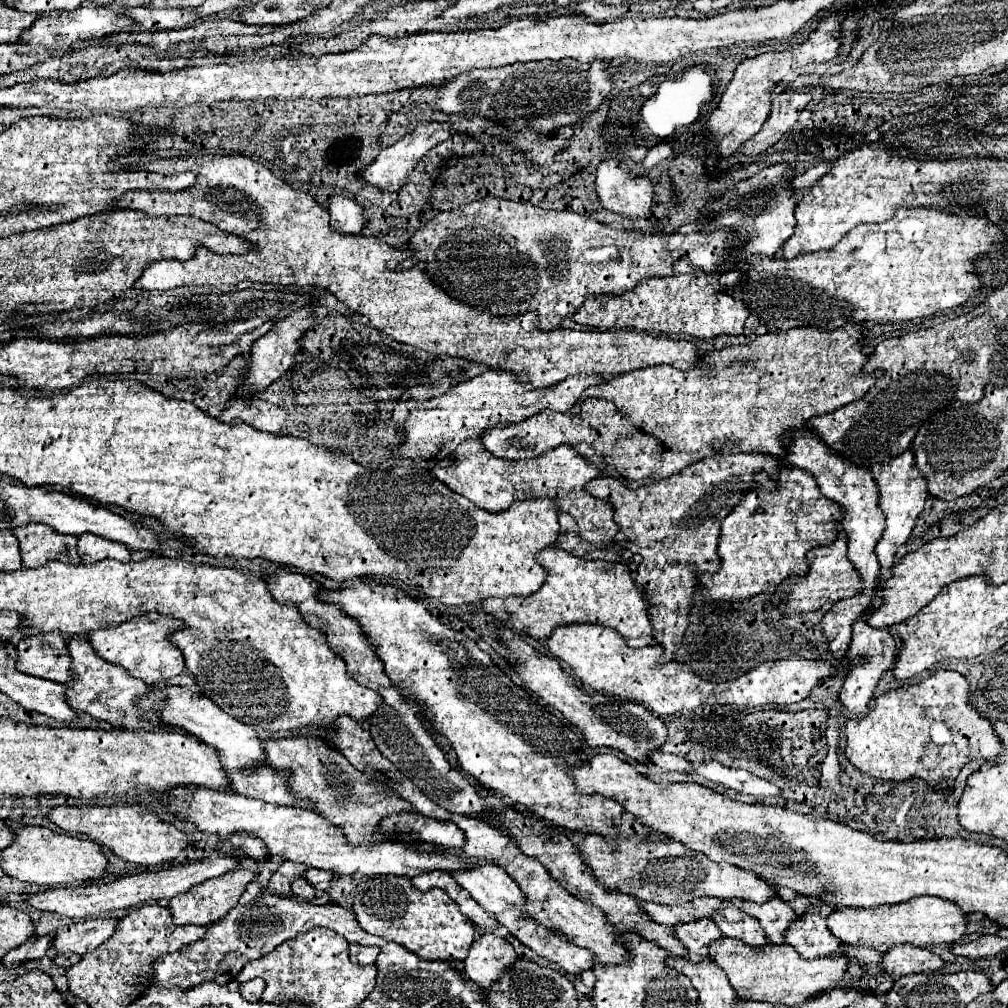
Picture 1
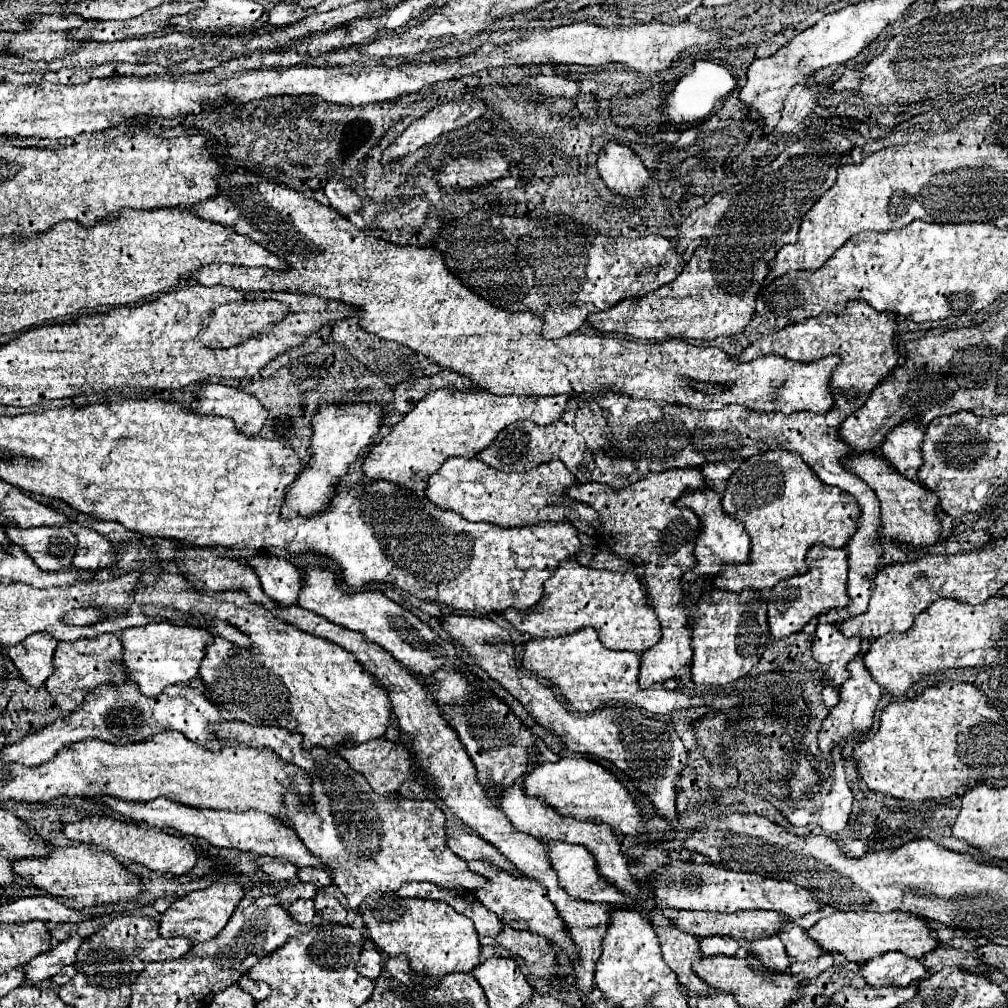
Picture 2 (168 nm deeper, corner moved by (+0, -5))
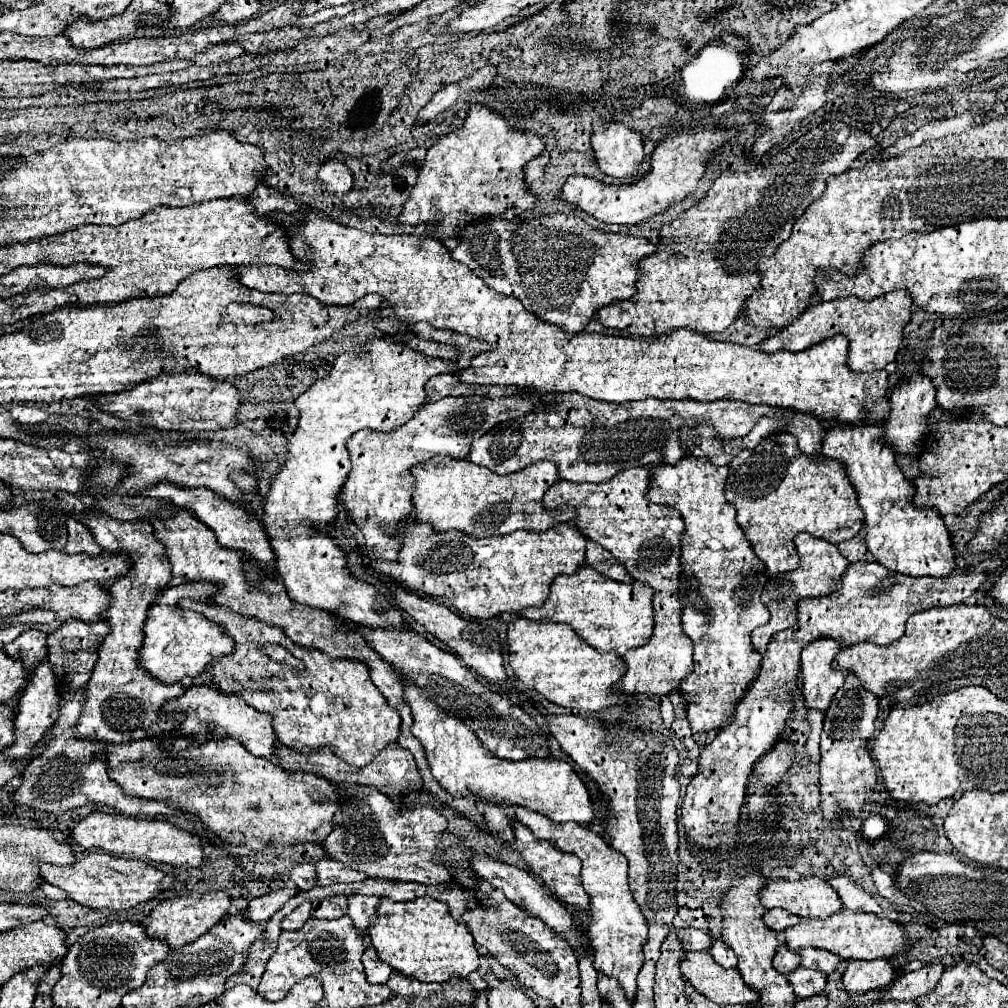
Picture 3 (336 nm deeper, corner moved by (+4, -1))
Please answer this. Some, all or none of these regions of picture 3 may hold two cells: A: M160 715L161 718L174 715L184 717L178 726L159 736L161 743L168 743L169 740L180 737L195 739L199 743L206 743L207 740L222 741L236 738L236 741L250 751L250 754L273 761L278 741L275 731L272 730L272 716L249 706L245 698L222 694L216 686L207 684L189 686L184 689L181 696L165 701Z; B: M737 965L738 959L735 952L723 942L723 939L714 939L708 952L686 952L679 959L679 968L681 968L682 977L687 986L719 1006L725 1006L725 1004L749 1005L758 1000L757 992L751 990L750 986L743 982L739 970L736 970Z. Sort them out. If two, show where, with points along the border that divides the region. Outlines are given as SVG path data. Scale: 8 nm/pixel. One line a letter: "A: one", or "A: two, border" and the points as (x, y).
A: one
B: two, border (708, 950), (710, 955), (720, 965), (735, 968)

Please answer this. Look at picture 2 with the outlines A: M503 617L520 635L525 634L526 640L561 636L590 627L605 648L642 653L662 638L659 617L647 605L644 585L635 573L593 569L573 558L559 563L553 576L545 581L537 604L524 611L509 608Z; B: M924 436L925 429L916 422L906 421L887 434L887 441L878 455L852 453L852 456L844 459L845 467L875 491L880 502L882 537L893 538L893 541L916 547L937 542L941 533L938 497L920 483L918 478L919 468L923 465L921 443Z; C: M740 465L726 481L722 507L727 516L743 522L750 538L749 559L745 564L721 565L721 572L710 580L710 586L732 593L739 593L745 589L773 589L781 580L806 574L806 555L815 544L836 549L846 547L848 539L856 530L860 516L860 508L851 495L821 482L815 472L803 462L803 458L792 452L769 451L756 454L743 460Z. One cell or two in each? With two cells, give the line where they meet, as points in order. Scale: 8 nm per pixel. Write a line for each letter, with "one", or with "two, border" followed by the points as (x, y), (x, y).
A: one
B: two, border (878, 454), (899, 473), (908, 479), (918, 481)
C: one

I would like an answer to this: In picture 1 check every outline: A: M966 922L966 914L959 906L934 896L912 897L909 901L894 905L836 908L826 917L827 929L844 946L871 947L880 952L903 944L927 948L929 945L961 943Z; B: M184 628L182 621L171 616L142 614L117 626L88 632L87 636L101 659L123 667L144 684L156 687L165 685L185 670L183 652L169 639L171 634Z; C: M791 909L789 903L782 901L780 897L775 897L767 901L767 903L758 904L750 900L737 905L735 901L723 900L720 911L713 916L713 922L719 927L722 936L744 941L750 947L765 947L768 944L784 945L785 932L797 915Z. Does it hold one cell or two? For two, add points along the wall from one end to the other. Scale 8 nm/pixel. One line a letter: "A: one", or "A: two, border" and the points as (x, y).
A: one
B: one
C: two, border (739, 905), (744, 912), (750, 914), (758, 922), (770, 943)

